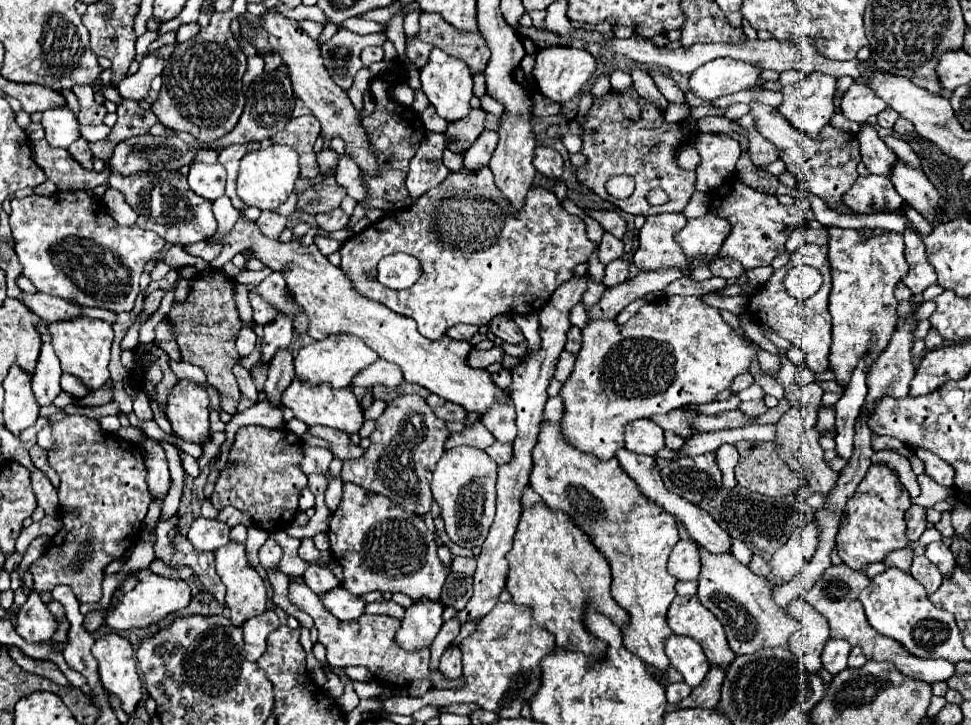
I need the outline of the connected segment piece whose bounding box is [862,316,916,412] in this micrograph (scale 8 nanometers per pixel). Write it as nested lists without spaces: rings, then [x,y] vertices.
[[[914,316],[898,328],[882,356],[878,356],[868,372],[868,398],[864,402],[862,412],[870,412],[874,400],[882,396],[906,396],[910,390],[910,380],[914,376],[912,366],[912,328],[916,326]]]

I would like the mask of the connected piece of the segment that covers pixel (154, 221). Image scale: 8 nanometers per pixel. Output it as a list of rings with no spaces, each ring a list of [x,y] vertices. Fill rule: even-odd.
[[[140,172],[140,174],[134,174],[134,176],[122,178],[118,174],[112,174],[108,184],[124,194],[130,208],[138,214],[136,224],[140,228],[156,232],[158,236],[162,236],[170,244],[188,246],[188,244],[200,242],[204,238],[210,238],[218,230],[218,222],[212,216],[210,200],[206,200],[198,194],[192,194],[184,176],[148,178],[146,172]],[[172,200],[180,200],[180,202],[172,202]],[[178,204],[180,204],[180,208],[178,208]]]

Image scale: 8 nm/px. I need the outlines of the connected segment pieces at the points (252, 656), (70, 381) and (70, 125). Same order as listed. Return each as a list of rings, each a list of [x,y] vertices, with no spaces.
[[[266,610],[266,612],[262,612],[262,616],[250,618],[250,620],[246,620],[246,624],[242,624],[244,644],[246,644],[246,658],[250,662],[256,662],[264,654],[266,638],[278,626],[280,626],[280,620],[278,620],[274,610]]]
[[[64,374],[60,384],[62,384],[62,388],[64,388],[66,392],[70,392],[70,394],[74,394],[74,396],[78,396],[78,392],[80,392],[80,398],[86,396],[86,394],[90,394],[90,390],[88,390],[78,378],[74,378],[74,376],[70,376],[70,374]]]
[[[56,106],[44,112],[42,126],[46,140],[54,148],[68,148],[80,138],[80,124],[70,106]]]

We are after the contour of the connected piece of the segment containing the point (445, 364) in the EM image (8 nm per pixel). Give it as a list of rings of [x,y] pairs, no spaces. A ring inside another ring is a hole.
[[[242,216],[236,222],[236,226],[222,238],[222,244],[224,248],[220,256],[210,262],[212,268],[222,268],[226,262],[232,260],[234,254],[246,248],[252,248],[256,258],[260,258],[266,266],[270,266],[276,272],[288,268],[286,270],[288,290],[294,294],[294,300],[298,302],[298,306],[304,308],[310,320],[310,326],[306,330],[310,338],[324,340],[326,336],[338,332],[350,332],[362,336],[362,340],[366,340],[366,344],[370,344],[370,348],[374,348],[374,352],[378,352],[380,358],[392,360],[402,368],[406,382],[420,384],[428,388],[432,394],[438,394],[444,400],[460,404],[468,412],[474,412],[478,416],[484,416],[494,406],[494,402],[510,400],[508,390],[496,386],[492,374],[486,368],[472,368],[468,364],[468,356],[472,350],[470,342],[454,340],[448,334],[438,340],[430,340],[416,330],[414,320],[410,320],[408,316],[396,314],[390,308],[372,302],[366,296],[358,296],[358,292],[350,288],[350,280],[346,280],[344,272],[338,266],[332,266],[328,258],[320,254],[316,244],[304,248],[298,242],[282,244],[278,240],[270,240],[262,236],[262,232],[254,222],[246,222]]]

